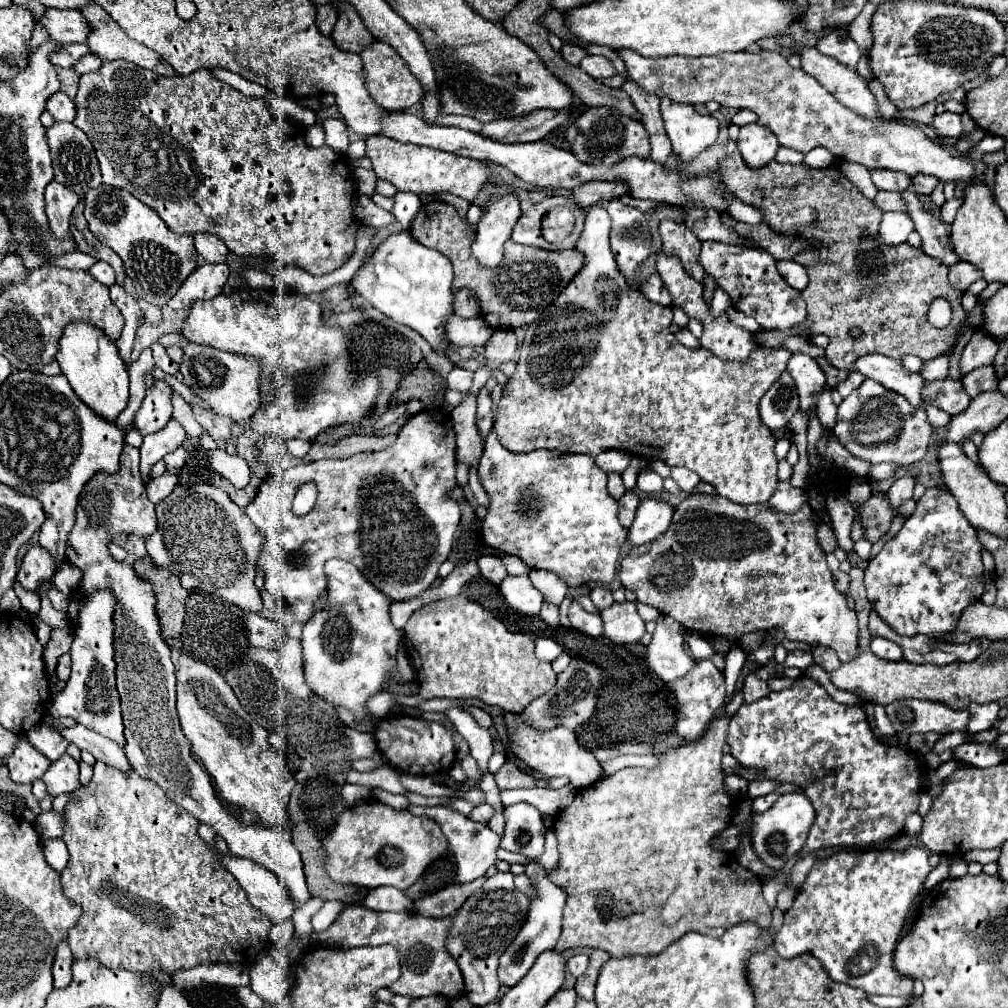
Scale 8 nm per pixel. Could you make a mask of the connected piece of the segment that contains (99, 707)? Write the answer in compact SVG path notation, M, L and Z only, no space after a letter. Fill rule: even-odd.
M110 588L96 590L84 596L74 622L74 642L72 642L72 674L66 688L52 698L50 714L72 716L78 724L88 726L120 746L124 746L124 726L120 714L120 696L116 690L116 670L114 670L114 610L118 606L116 594Z

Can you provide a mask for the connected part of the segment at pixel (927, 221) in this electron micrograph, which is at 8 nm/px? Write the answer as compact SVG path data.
M904 190L902 200L908 206L906 212L910 214L910 218L914 222L914 230L922 238L922 250L932 258L938 258L946 266L956 264L958 258L956 258L956 252L950 246L950 238L948 238L944 222L940 222L940 218L936 214L924 210L922 200L914 192Z

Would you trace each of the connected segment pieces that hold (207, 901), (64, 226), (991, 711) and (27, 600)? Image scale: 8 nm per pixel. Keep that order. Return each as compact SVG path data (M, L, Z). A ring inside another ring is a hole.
M104 762L94 764L94 776L86 786L80 786L72 792L72 800L64 808L64 834L62 840L68 846L70 852L70 862L68 868L62 872L62 890L64 896L78 906L82 906L82 916L76 926L68 930L68 944L72 948L72 954L76 960L98 960L100 964L112 966L112 968L132 968L138 972L148 972L152 974L154 968L160 968L164 972L176 972L176 970L188 970L198 964L214 964L214 962L238 962L244 964L248 960L250 948L258 948L260 942L268 942L268 932L272 928L270 918L260 914L252 906L252 902L246 896L246 890L236 882L236 878L220 864L218 856L214 854L212 846L208 846L200 836L198 836L198 826L200 822L184 812L180 806L172 804L170 798L166 798L164 790L156 786L152 780L144 780L134 772L122 772L114 766L106 766Z
M52 180L46 186L44 202L46 202L46 216L48 216L50 232L54 234L54 238L58 238L58 240L72 238L70 216L78 204L78 196L72 190L68 190L66 186L60 186L56 180Z
M988 702L988 704L976 704L976 706L968 706L970 710L970 722L968 722L968 732L970 734L978 734L988 730L994 720L998 718L998 702Z
M18 580L14 582L14 592L16 592L16 596L20 598L20 602L22 602L22 608L24 610L28 610L28 612L36 612L38 614L38 608L40 608L40 596L36 594L36 592L30 592L30 590L26 590L26 588L22 588L20 584L18 584Z

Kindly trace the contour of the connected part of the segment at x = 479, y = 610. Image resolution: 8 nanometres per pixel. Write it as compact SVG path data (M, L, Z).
M464 596L422 606L408 618L404 636L416 656L420 682L420 692L406 696L404 706L418 706L432 698L464 698L518 714L556 684L552 666L534 658L534 646L526 634L506 630L492 612Z

